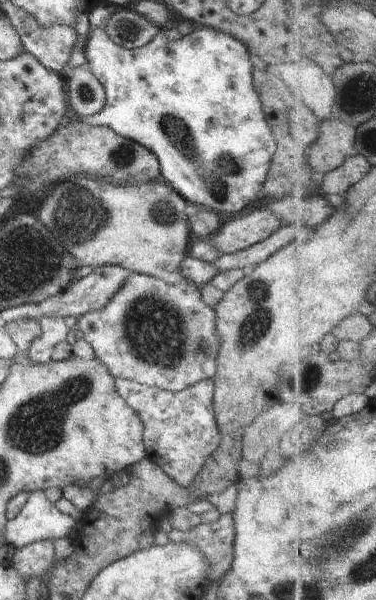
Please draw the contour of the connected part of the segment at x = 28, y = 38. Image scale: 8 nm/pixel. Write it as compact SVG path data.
M31 16L27 17L24 26L23 29L16 31L24 50L52 72L59 74L65 70L76 46L75 29L65 25L44 28Z

